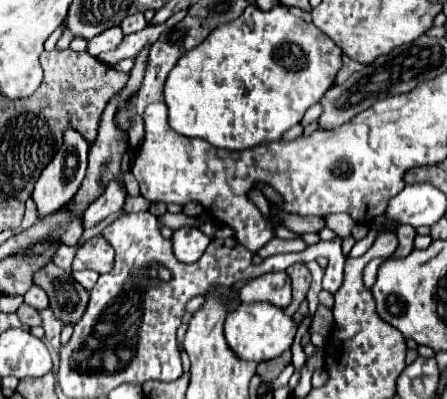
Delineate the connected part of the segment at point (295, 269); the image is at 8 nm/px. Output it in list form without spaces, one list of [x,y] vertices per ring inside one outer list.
[[[293,264],[285,270],[291,278],[291,284],[293,284],[293,302],[291,306],[287,308],[289,314],[295,314],[299,304],[305,300],[307,296],[307,290],[309,290],[309,284],[311,284],[311,272],[307,270],[307,264]]]

